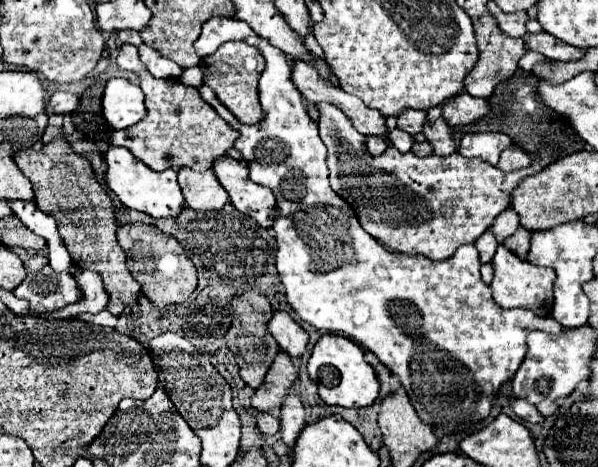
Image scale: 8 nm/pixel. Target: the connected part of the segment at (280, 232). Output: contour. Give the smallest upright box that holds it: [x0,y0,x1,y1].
[195,18,563,436]

